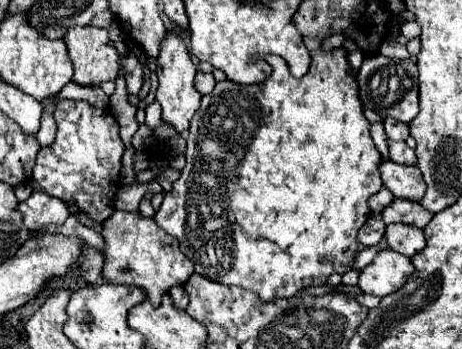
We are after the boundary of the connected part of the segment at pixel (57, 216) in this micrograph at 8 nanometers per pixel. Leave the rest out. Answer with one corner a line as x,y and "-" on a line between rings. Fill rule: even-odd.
34,191
26,201
18,205
18,211
24,217
24,225
30,231
38,231
46,225
62,225
70,215
62,199
50,197
42,191

